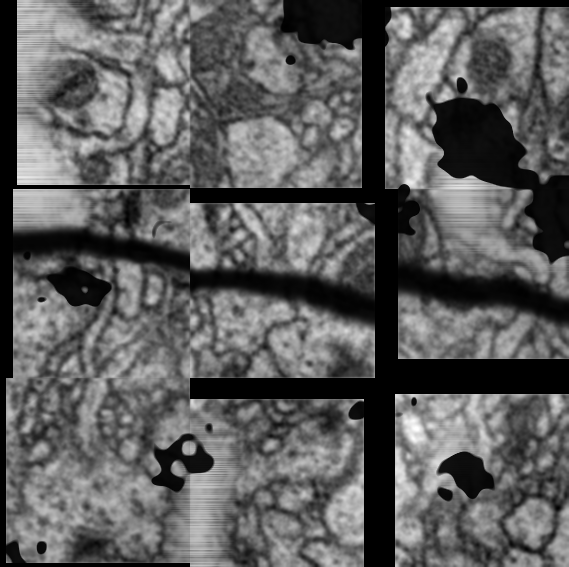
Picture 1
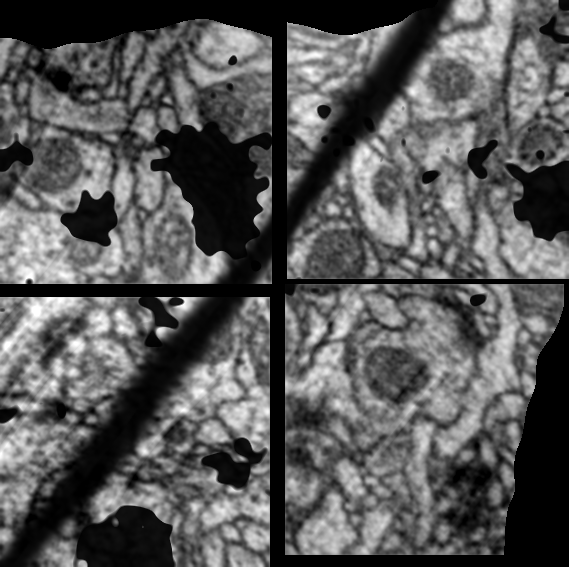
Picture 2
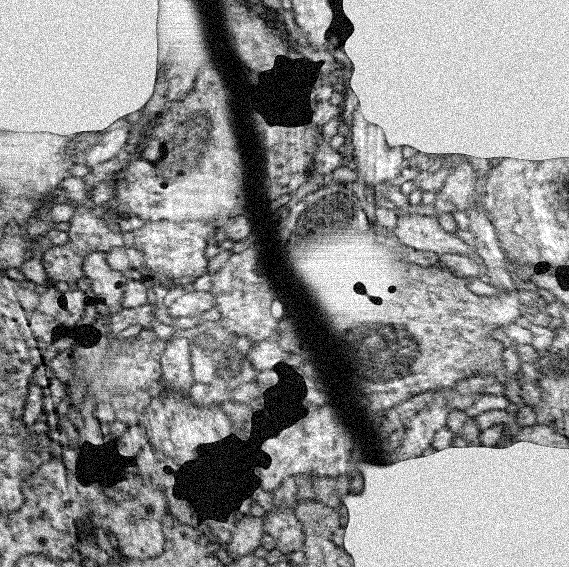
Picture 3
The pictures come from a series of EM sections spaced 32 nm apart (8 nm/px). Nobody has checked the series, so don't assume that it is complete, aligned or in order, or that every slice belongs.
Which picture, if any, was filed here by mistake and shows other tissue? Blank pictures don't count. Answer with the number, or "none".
none

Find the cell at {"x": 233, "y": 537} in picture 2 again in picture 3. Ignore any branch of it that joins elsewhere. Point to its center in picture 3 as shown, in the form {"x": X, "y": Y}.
{"x": 286, "y": 497}

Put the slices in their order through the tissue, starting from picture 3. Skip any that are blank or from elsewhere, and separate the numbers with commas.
3, 1, 2

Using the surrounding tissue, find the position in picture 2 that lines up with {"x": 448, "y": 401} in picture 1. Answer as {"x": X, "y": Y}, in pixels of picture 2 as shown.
{"x": 387, "y": 458}

